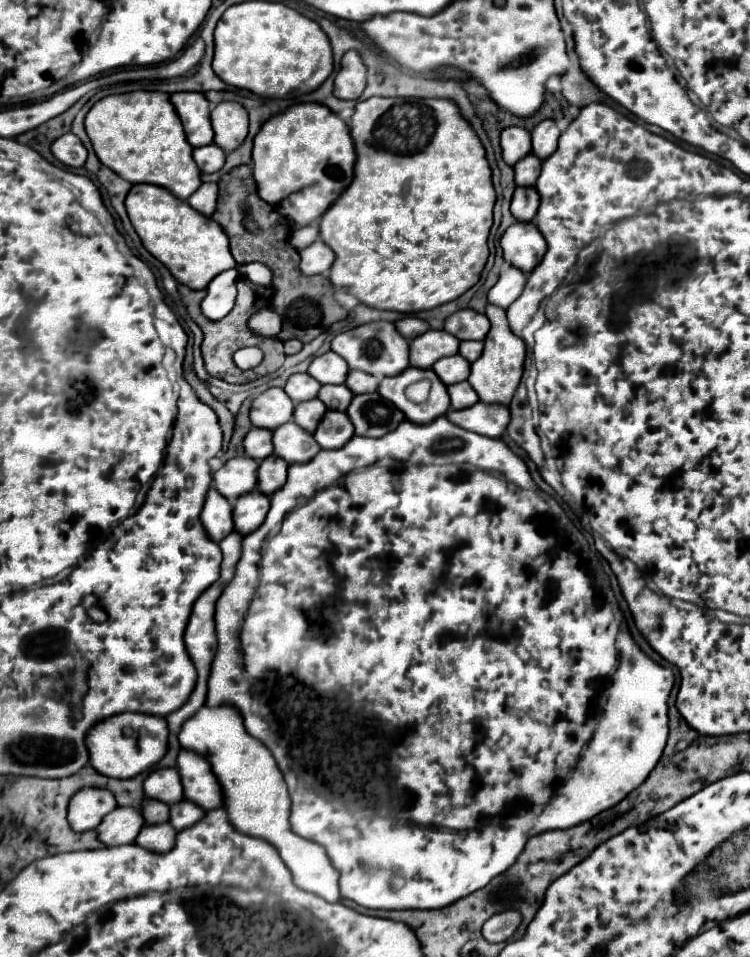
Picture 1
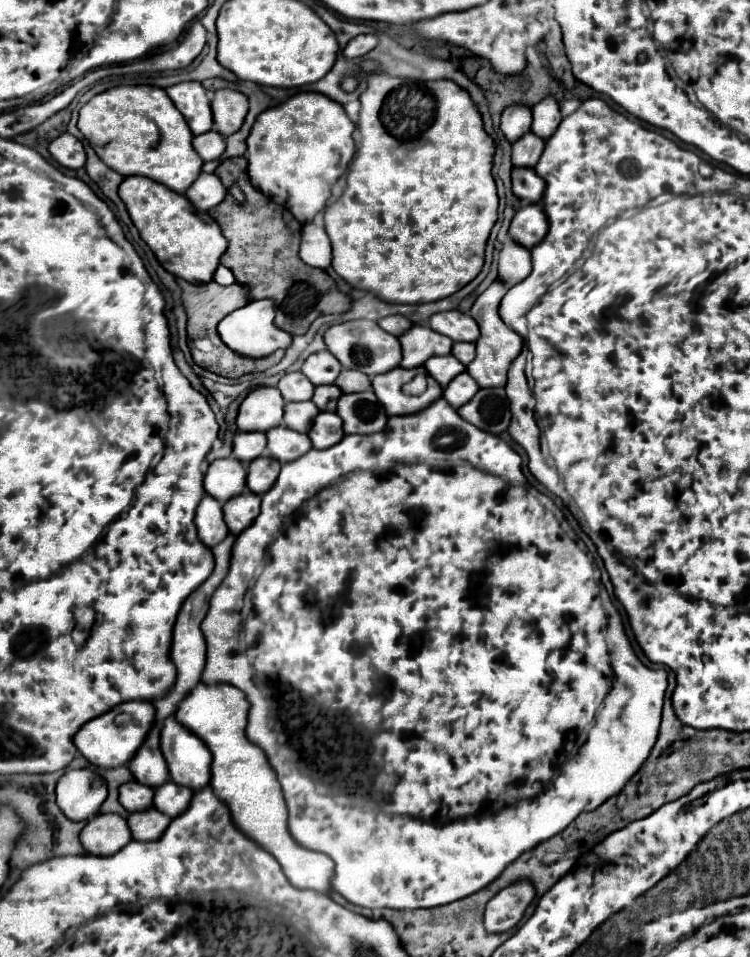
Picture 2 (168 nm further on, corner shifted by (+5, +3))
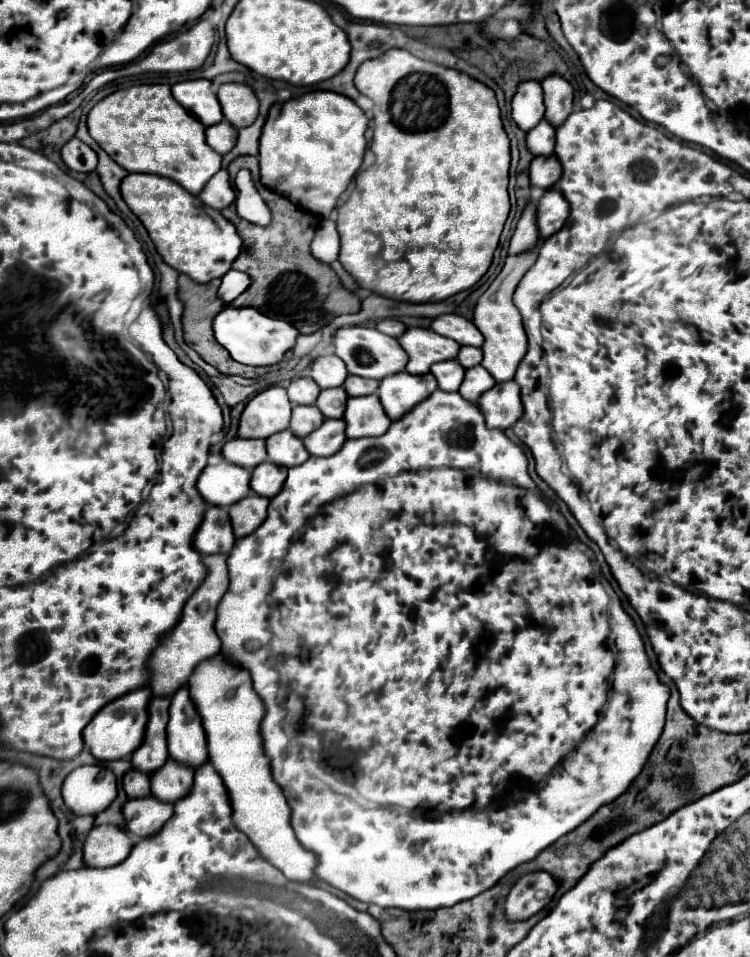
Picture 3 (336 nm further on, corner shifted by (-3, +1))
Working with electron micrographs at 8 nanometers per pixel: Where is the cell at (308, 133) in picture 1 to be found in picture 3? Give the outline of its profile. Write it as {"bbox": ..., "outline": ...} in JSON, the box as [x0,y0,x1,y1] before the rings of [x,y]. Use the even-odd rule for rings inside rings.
{"bbox":[259,90,365,218],"outline":[[[315,90],[275,104],[259,140],[261,184],[287,196],[293,204],[327,218],[363,162],[365,130],[365,112],[351,98],[337,92]]]}

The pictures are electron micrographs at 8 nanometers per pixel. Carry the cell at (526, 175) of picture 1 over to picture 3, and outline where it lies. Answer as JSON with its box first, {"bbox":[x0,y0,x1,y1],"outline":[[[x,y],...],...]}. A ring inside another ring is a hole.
{"bbox":[527,120,555,156],"outline":[[[541,120],[527,132],[527,148],[533,156],[551,156],[555,148],[555,128],[547,124],[547,120]]]}

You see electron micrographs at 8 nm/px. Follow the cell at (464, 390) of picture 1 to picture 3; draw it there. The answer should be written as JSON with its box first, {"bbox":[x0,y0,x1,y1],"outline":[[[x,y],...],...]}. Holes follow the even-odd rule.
{"bbox":[459,366,495,402],"outline":[[[473,366],[465,372],[465,380],[459,388],[459,394],[469,402],[477,402],[479,396],[487,392],[491,386],[495,386],[493,376],[483,366]]]}

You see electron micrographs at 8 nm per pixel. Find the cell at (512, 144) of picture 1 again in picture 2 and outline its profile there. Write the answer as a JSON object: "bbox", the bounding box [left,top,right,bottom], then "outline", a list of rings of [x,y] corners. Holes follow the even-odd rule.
{"bbox":[501,106,533,142],"outline":[[[507,106],[501,114],[501,130],[509,142],[515,142],[523,132],[529,132],[531,122],[533,120],[529,106]]]}

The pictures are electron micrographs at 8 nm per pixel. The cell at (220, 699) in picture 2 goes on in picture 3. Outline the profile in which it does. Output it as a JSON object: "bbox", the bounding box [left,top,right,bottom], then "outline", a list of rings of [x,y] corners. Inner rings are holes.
{"bbox":[189,654,315,882],"outline":[[[217,654],[215,658],[209,658],[209,660],[201,662],[195,668],[195,672],[189,678],[189,696],[191,696],[199,716],[203,720],[203,728],[205,728],[205,734],[207,734],[209,762],[219,772],[219,776],[223,778],[223,782],[229,790],[235,826],[253,842],[257,852],[265,860],[269,860],[275,868],[279,868],[289,880],[293,880],[293,882],[313,882],[315,880],[315,854],[305,850],[299,844],[299,840],[295,838],[291,822],[289,822],[291,820],[291,808],[285,800],[283,790],[271,778],[269,758],[265,756],[263,746],[261,746],[261,738],[259,738],[259,722],[265,714],[265,704],[255,694],[255,690],[251,688],[249,674],[245,670],[229,664],[221,654]]]}

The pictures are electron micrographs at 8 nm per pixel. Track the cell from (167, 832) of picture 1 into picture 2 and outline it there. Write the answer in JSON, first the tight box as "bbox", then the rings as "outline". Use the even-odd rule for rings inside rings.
{"bbox":[127,808,171,840],"outline":[[[155,808],[141,810],[127,818],[129,830],[135,840],[159,840],[163,836],[163,832],[167,830],[169,822],[171,822],[171,818]]]}

